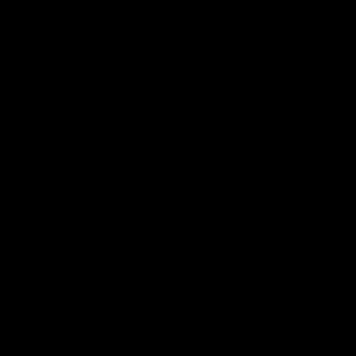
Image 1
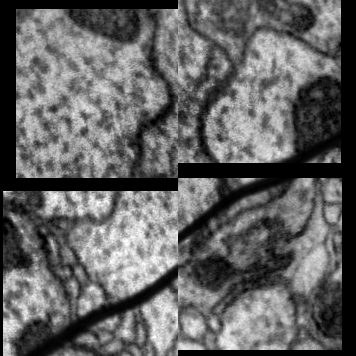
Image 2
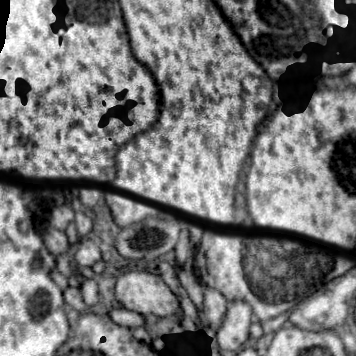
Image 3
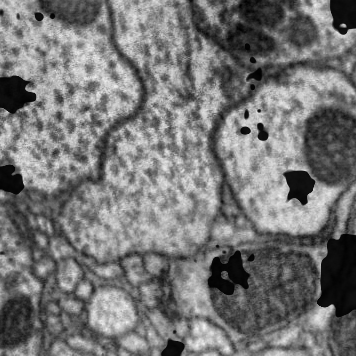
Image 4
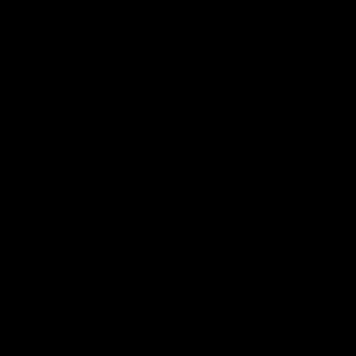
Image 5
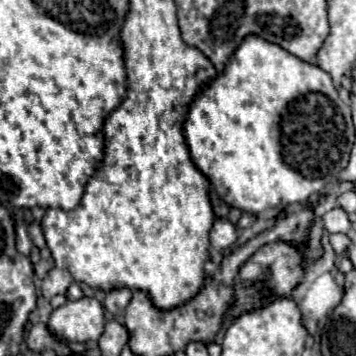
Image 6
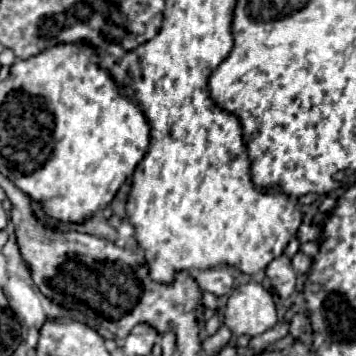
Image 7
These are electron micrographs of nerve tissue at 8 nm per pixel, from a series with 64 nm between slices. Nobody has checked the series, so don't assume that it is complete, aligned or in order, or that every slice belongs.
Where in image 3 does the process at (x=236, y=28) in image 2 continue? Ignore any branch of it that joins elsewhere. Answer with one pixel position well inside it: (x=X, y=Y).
(x=296, y=20)

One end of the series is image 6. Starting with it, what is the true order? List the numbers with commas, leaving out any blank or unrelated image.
6, 2, 7, 4, 3

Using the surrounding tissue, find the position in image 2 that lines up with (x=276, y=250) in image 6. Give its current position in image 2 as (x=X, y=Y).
(x=272, y=219)

